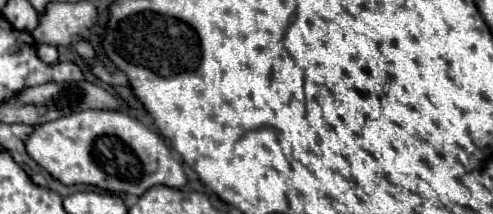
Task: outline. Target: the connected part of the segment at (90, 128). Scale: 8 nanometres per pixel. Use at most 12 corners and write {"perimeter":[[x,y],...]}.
{"perimeter":[[123,111],[35,125],[29,157],[63,185],[143,195],[187,183]]}

